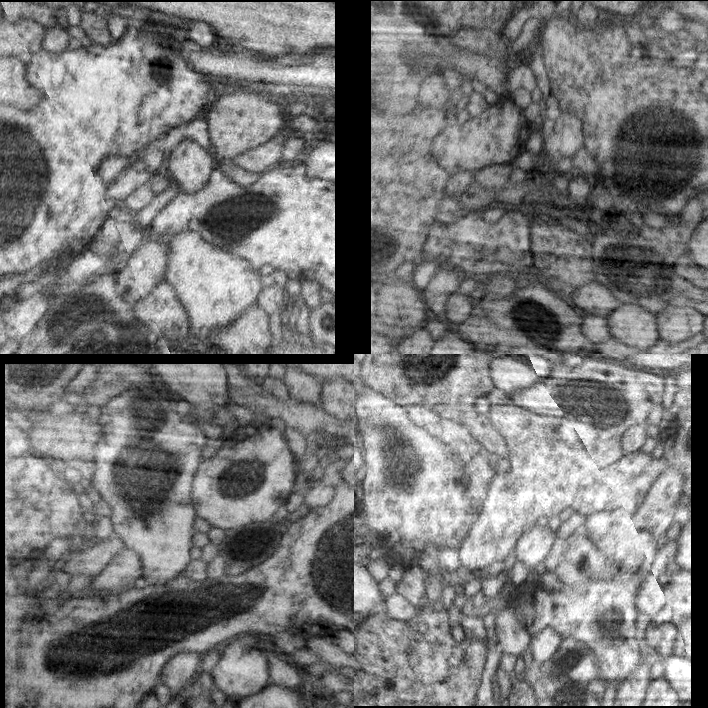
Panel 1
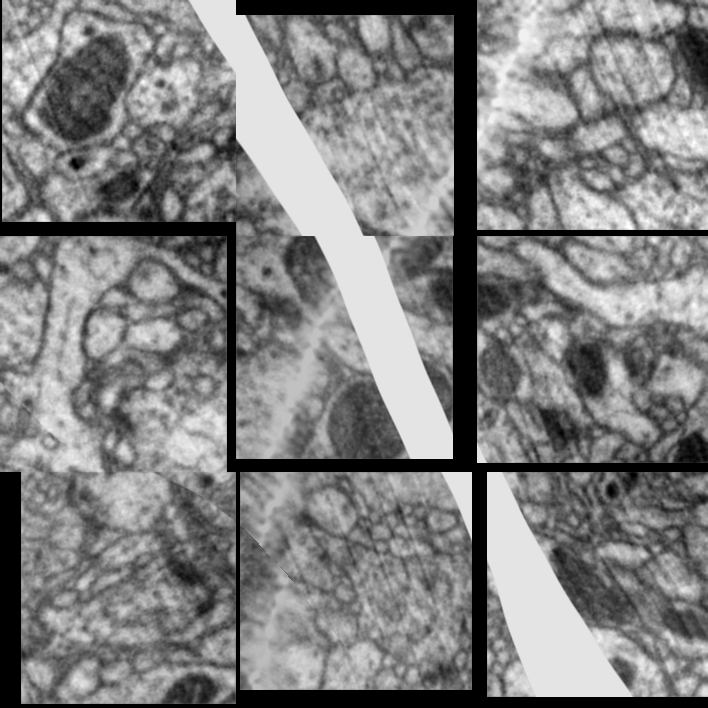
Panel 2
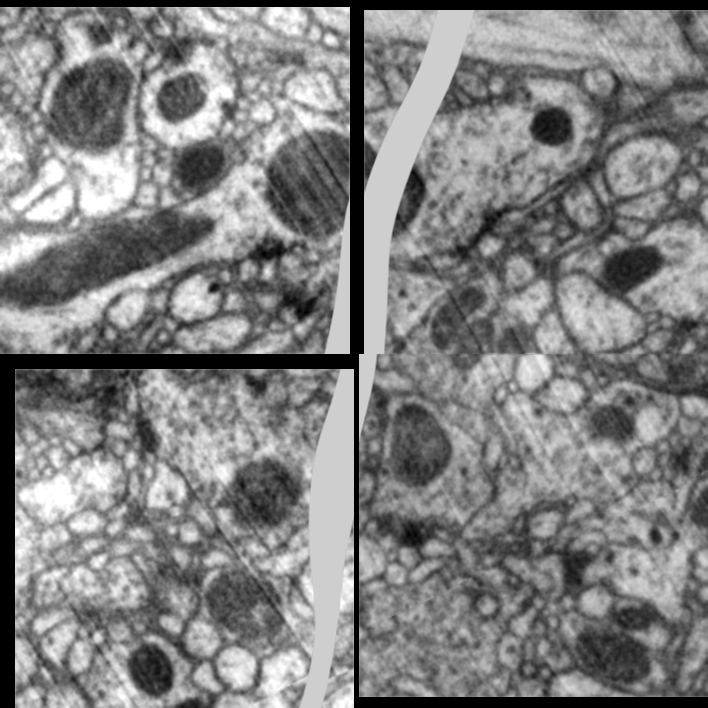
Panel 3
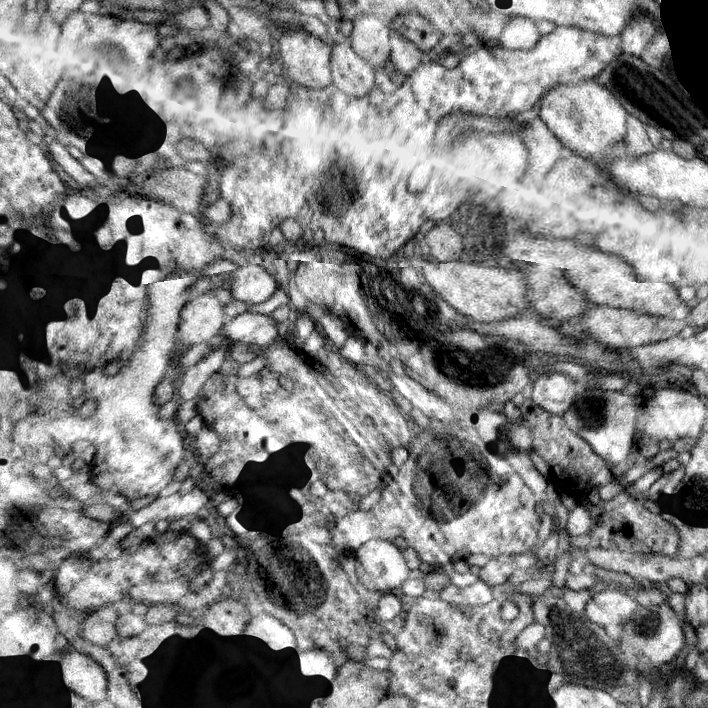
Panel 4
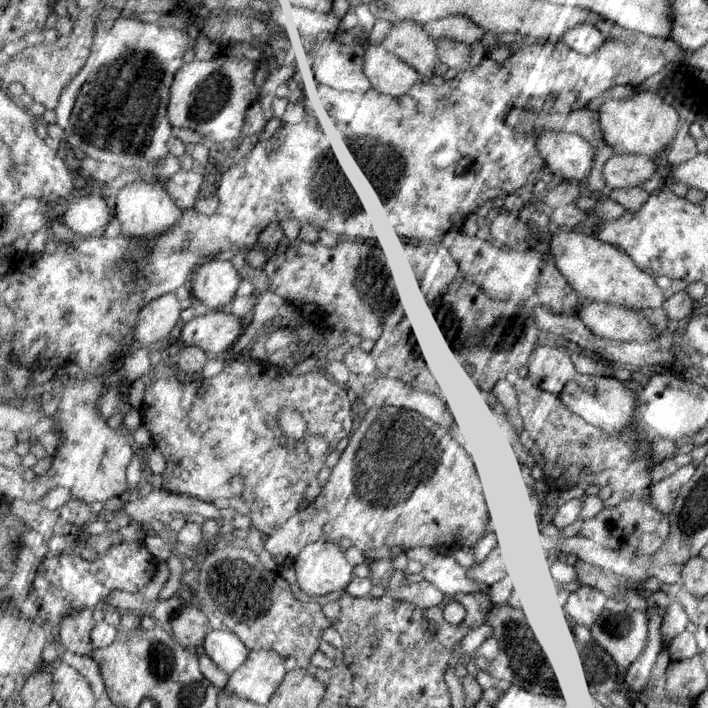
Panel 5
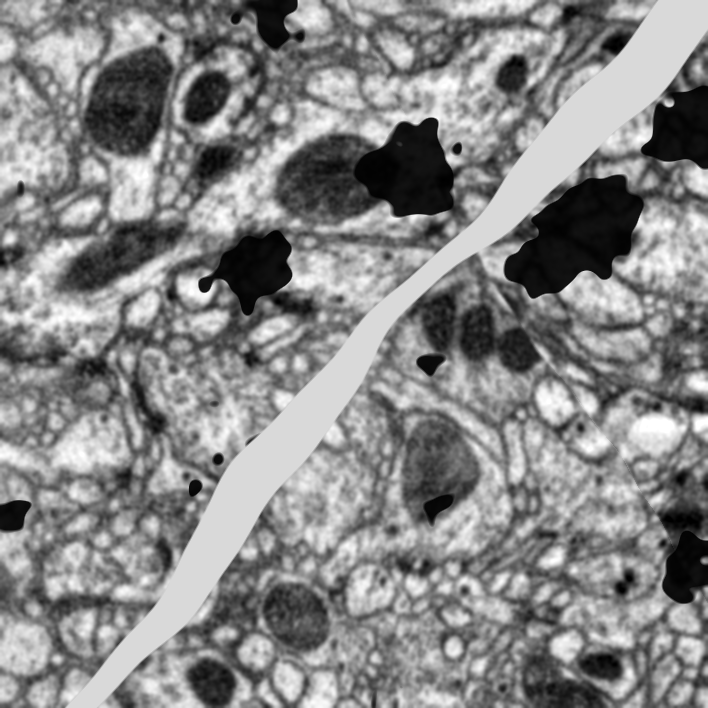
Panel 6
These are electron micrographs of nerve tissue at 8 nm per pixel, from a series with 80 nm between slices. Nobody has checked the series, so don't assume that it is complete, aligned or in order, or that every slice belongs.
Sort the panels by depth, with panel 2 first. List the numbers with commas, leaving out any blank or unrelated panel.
2, 4, 5, 6, 3, 1

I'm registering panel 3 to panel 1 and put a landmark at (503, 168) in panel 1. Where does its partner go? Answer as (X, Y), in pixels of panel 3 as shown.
(102, 515)

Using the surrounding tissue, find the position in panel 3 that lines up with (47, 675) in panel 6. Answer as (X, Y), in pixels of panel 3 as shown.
(30, 686)

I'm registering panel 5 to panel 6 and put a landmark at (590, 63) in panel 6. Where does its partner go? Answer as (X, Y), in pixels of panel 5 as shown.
(642, 102)

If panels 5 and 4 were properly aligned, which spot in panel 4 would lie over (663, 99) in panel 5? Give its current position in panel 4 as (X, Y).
(606, 97)

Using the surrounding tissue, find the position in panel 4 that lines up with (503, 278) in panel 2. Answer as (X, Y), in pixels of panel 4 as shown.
(495, 346)

